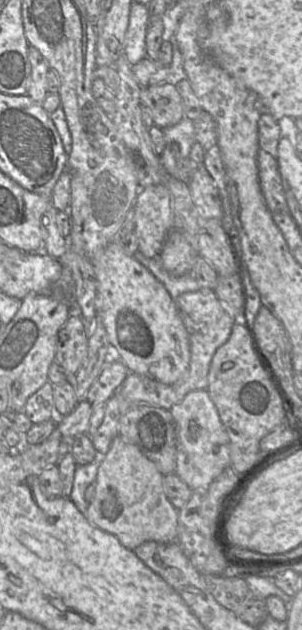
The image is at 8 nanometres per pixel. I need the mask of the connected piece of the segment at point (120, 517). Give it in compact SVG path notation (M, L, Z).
M117 435L109 451L100 458L94 482L95 493L88 502L85 518L99 529L114 535L126 549L142 543L177 541L178 510L165 495L164 475L140 449Z

